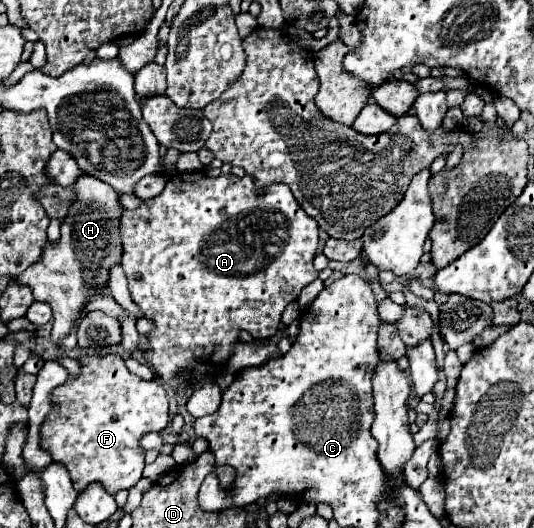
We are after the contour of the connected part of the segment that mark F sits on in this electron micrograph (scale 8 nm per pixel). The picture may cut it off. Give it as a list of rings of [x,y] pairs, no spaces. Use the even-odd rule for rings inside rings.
[[[87,355],[79,365],[81,373],[69,375],[67,383],[51,393],[53,407],[41,427],[41,447],[55,463],[65,465],[77,493],[91,483],[103,483],[107,493],[115,495],[141,479],[145,453],[139,441],[145,433],[169,425],[169,399],[155,379],[143,381],[129,373],[119,355]]]

